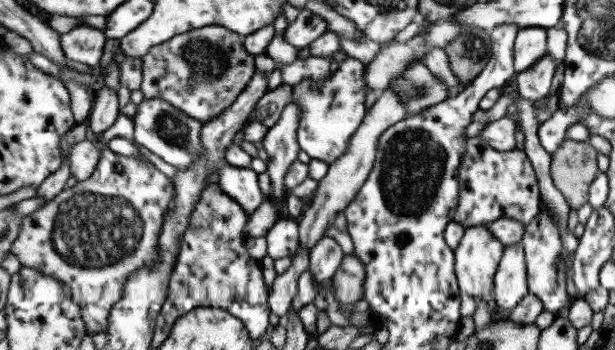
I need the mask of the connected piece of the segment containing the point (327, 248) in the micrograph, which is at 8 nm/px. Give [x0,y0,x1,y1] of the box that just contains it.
[310,236,345,287]

